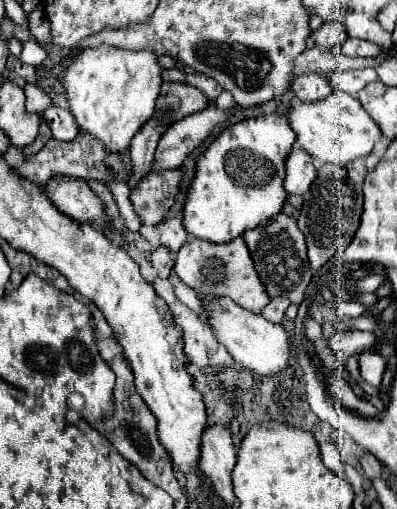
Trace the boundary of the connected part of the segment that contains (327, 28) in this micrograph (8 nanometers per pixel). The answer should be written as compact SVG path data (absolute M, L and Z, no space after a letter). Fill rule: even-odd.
M331 21L323 23L317 31L311 33L311 37L321 47L341 47L347 39L347 31L341 27L339 21Z

